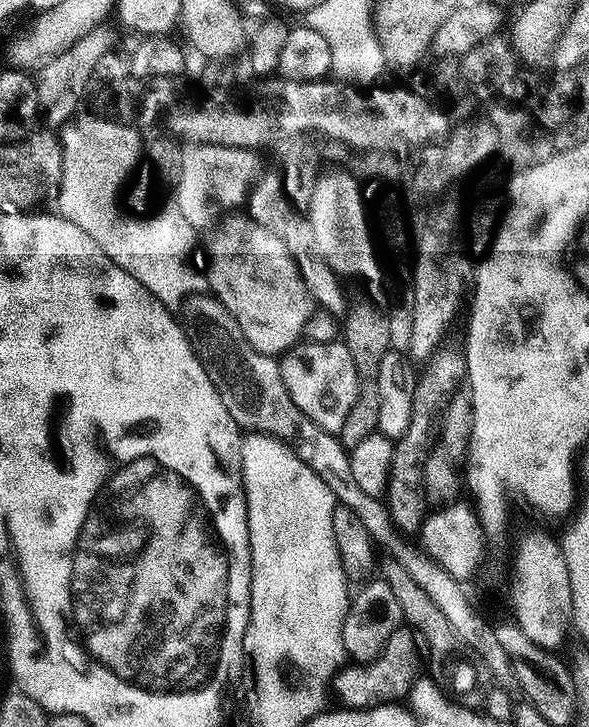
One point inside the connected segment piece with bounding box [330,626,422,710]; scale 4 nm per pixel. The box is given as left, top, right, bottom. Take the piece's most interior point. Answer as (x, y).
(387, 679)

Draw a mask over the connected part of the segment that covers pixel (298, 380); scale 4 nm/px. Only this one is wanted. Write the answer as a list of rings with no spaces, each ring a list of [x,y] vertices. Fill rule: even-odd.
[[[339,339],[300,342],[283,353],[279,362],[282,382],[286,382],[294,406],[298,406],[298,410],[302,410],[302,414],[310,417],[322,430],[340,433],[346,414],[350,414],[350,406],[354,406],[360,395],[360,375],[347,346]]]

